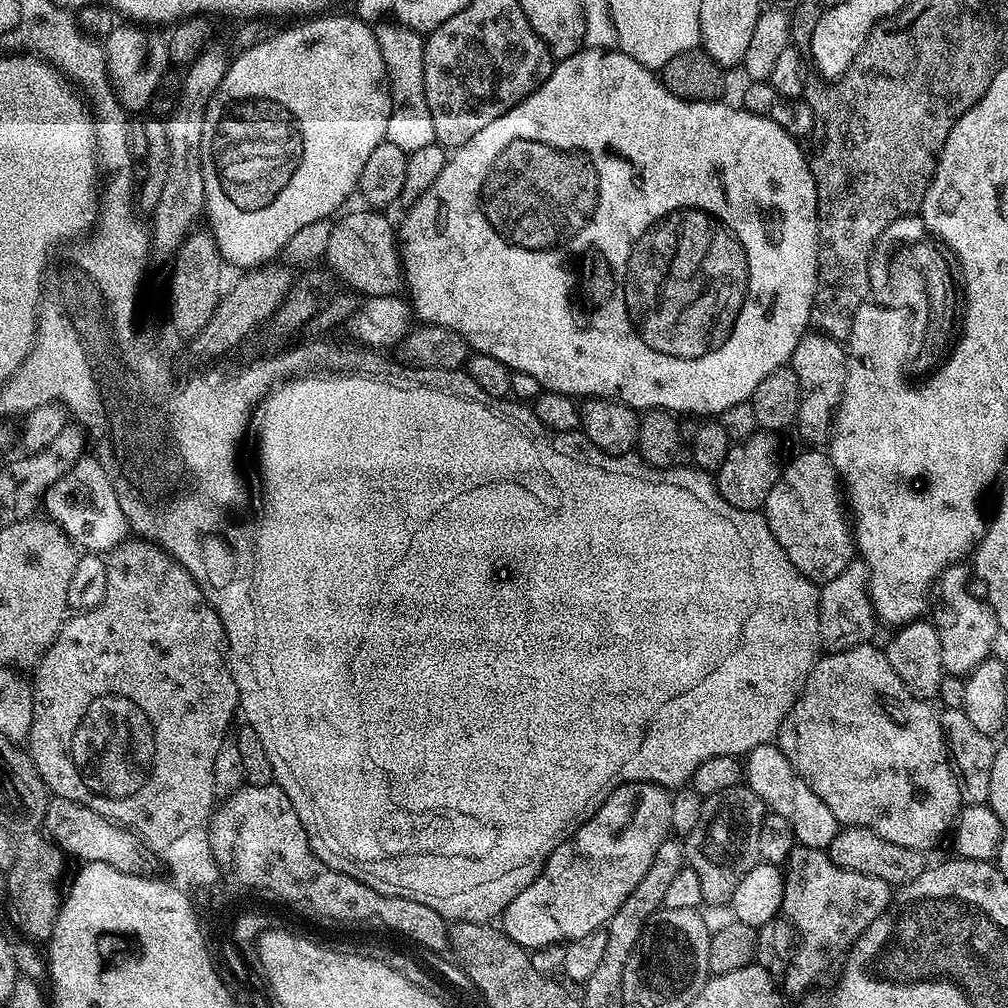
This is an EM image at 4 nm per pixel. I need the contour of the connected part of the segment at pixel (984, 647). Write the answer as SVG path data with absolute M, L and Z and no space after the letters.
M967 563L951 564L947 570L940 575L940 579L934 588L934 607L930 612L930 622L936 628L938 634L938 646L942 656L942 666L945 673L950 676L967 677L968 673L972 672L984 660L989 659L993 655L992 643L998 637L998 629L996 627L996 615L994 610L988 604L987 599L975 596L968 589L968 572L970 576L970 568Z

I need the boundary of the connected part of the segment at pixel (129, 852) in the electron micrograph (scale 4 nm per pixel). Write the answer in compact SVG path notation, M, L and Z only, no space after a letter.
M52 796L48 801L43 827L62 852L69 857L77 856L80 862L106 862L106 866L114 866L114 870L122 870L135 876L152 876L155 873L157 853L149 848L137 832L114 820L107 820L102 814L78 802Z

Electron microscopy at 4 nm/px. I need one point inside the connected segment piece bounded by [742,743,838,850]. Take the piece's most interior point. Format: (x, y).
(782, 791)

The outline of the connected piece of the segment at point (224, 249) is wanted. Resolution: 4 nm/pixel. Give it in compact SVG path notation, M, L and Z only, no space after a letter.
M324 14L319 18L312 18L307 22L297 23L300 24L297 28L288 28L285 32L280 32L278 34L276 32L275 34L272 34L268 40L264 40L261 44L254 45L252 49L239 53L239 55L237 55L235 59L229 63L227 74L222 78L216 92L213 93L208 102L208 107L204 110L204 125L202 126L202 138L200 139L200 173L204 179L204 212L206 213L206 217L208 216L209 226L212 227L212 229L210 229L210 235L216 243L216 249L220 253L221 259L229 265L230 263L237 264L237 269L255 269L257 266L263 265L265 262L270 261L268 259L270 259L271 256L276 255L277 257L283 251L286 242L290 242L290 238L294 238L294 234L298 234L298 230L302 230L302 226L310 226L311 224L318 224L327 221L327 216L333 215L332 217L335 217L337 213L345 207L343 204L347 202L348 195L353 195L353 193L356 192L358 174L361 173L362 166L365 165L366 158L368 158L374 151L374 146L385 143L385 118L388 116L390 98L386 93L386 77L384 74L384 67L381 62L381 55L377 52L377 46L373 38L372 29L367 23L365 23L365 21L352 14L349 14L349 16L328 15L332 14Z

